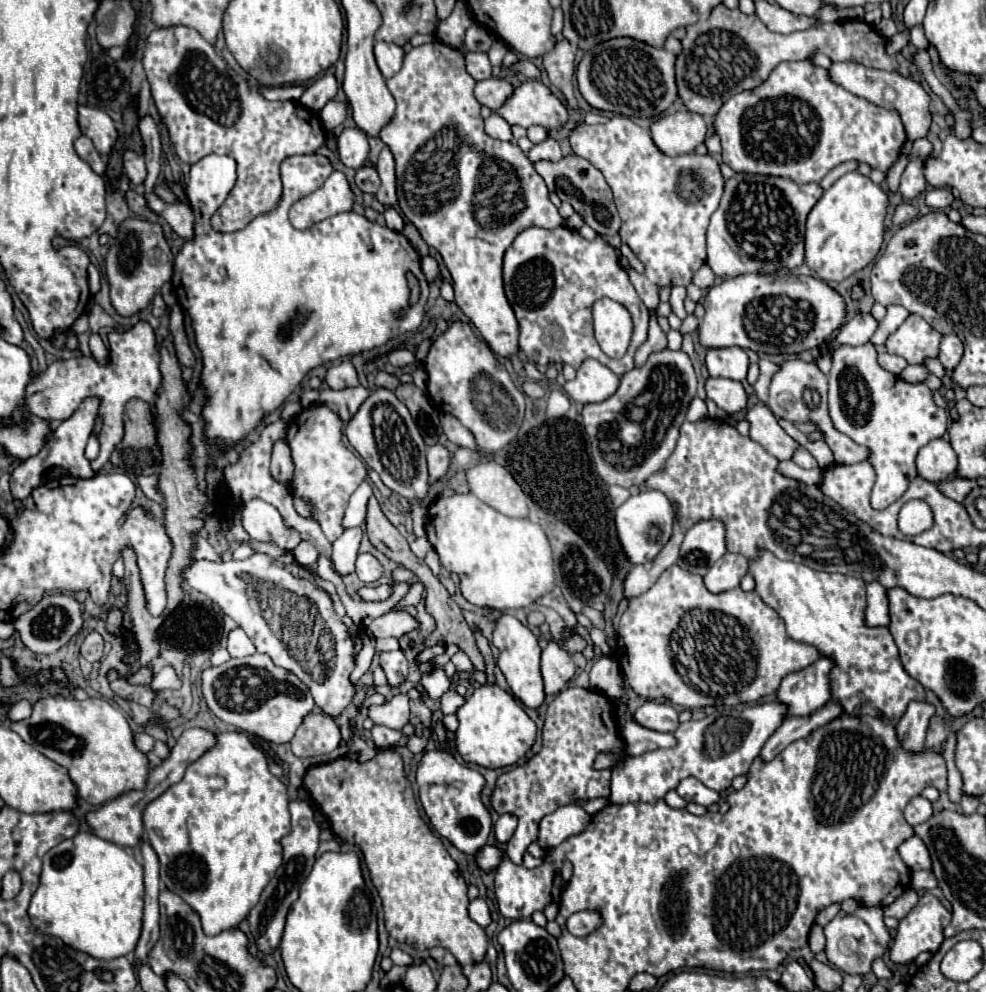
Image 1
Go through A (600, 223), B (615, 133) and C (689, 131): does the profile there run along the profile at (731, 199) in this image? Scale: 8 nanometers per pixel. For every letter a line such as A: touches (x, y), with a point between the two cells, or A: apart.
A: apart
B: touches (709, 220)
C: apart

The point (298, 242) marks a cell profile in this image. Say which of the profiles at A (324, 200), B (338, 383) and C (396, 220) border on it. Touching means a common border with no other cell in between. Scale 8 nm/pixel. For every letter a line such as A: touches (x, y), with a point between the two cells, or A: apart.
A: touches (322, 219)
B: touches (340, 359)
C: touches (392, 229)

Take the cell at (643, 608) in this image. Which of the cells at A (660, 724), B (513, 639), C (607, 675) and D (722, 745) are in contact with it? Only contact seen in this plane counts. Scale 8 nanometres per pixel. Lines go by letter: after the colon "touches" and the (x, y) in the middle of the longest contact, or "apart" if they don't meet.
A: touches (672, 705)
B: apart
C: touches (620, 668)
D: touches (742, 705)

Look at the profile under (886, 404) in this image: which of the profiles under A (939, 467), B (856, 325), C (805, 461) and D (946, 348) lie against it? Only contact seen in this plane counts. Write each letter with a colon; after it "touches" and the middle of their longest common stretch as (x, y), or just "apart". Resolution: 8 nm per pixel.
A: touches (920, 449)
B: touches (850, 345)
C: apart
D: apart

